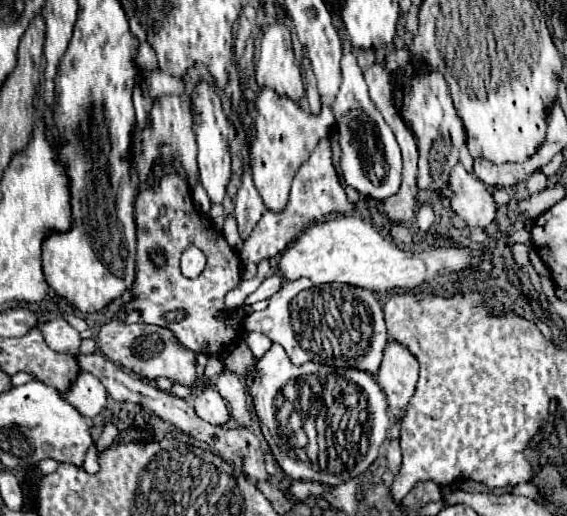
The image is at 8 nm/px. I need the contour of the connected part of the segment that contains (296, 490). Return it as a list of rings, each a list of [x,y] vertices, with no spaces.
[[[293,482],[289,488],[289,494],[295,500],[307,500],[309,496],[317,498],[323,494],[323,486],[319,482]]]

